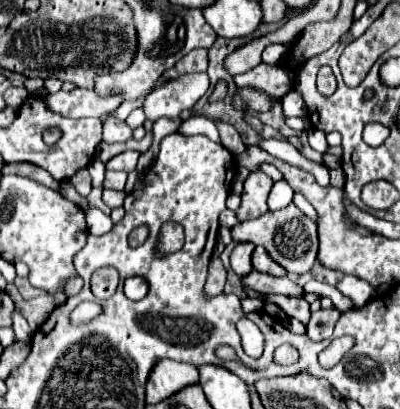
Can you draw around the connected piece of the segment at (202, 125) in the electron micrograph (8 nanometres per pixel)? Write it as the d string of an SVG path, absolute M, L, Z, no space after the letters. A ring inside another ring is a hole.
M203 116L189 118L189 120L181 122L181 126L179 126L179 130L177 130L177 132L185 134L185 136L191 136L191 134L205 134L205 136L209 136L213 142L219 142L217 126L215 126L211 120L203 118Z

